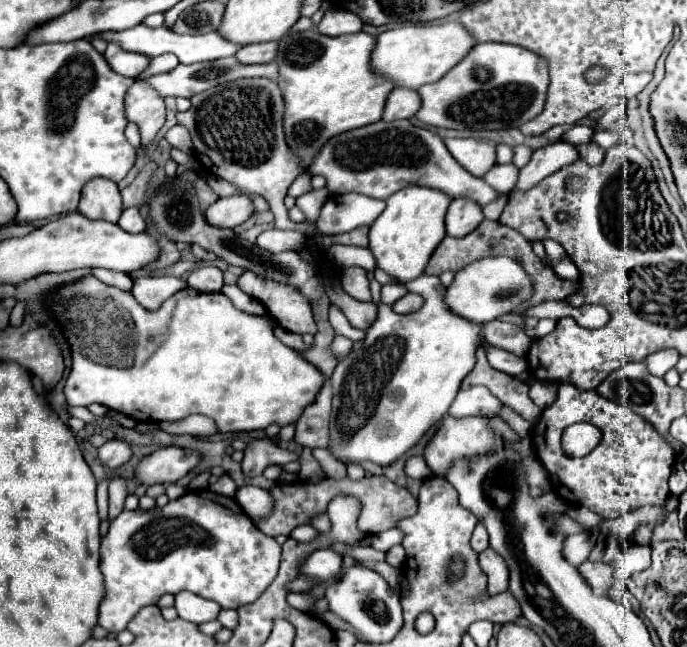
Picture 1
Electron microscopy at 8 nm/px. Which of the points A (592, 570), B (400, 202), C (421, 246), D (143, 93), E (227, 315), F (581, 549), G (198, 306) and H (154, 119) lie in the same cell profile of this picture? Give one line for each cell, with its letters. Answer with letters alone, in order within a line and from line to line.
A
B C
D H
E G
F

